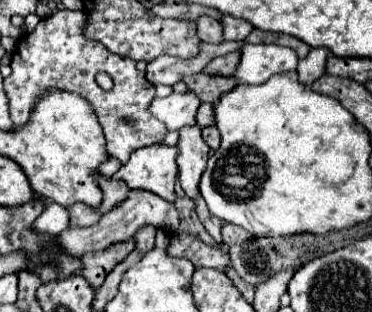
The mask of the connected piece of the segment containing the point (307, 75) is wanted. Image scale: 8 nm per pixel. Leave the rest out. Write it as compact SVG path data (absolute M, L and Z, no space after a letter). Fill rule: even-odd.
M316 47L310 51L310 55L306 55L306 59L300 59L296 69L300 83L312 85L318 77L322 77L326 71L326 59L328 59L326 47Z

